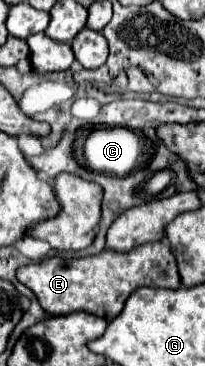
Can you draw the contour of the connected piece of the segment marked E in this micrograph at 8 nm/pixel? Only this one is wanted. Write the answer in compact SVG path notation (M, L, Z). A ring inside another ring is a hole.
M151 242L137 246L129 252L103 250L87 258L45 258L43 262L21 266L17 270L19 282L31 288L41 308L53 316L71 312L89 312L107 322L117 318L125 306L125 300L137 288L179 288L181 276L177 272L177 260L167 242ZM169 256L169 260L167 260Z

